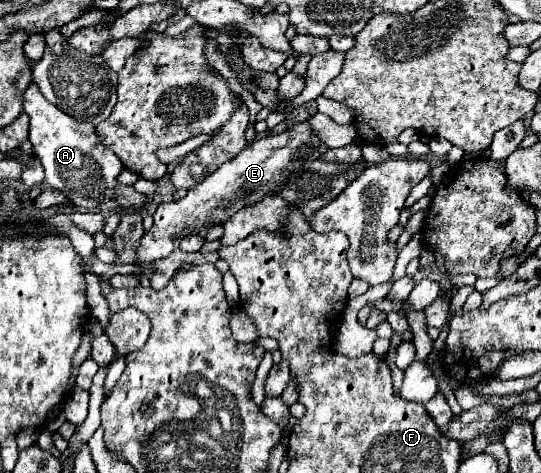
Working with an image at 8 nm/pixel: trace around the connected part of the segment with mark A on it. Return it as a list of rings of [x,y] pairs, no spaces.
[[[31,83],[23,95],[23,109],[31,119],[29,141],[35,147],[35,155],[45,167],[45,183],[57,191],[63,191],[77,207],[95,209],[97,211],[113,211],[113,209],[129,209],[143,207],[145,195],[137,193],[133,187],[119,185],[115,179],[123,171],[119,157],[105,149],[95,135],[95,127],[91,123],[81,123],[59,107],[49,103],[39,87]]]

